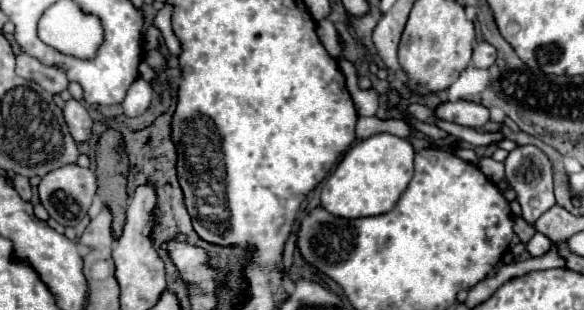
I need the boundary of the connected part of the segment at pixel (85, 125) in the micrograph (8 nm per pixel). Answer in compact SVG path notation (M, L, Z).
M70 100L64 106L64 120L70 128L70 134L76 142L88 142L92 136L92 118L88 110L78 102Z

